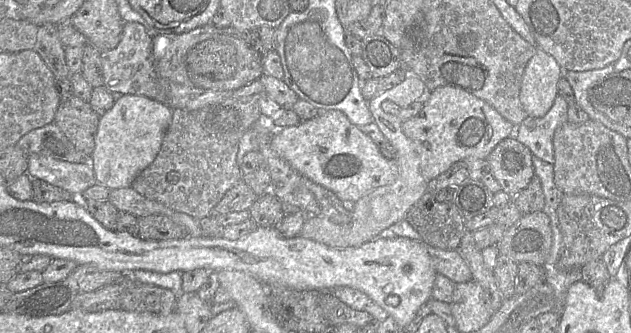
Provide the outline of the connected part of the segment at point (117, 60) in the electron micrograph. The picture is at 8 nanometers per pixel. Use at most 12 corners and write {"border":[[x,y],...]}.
{"border":[[124,22],[121,39],[100,53],[114,95],[166,104],[152,37]]}

